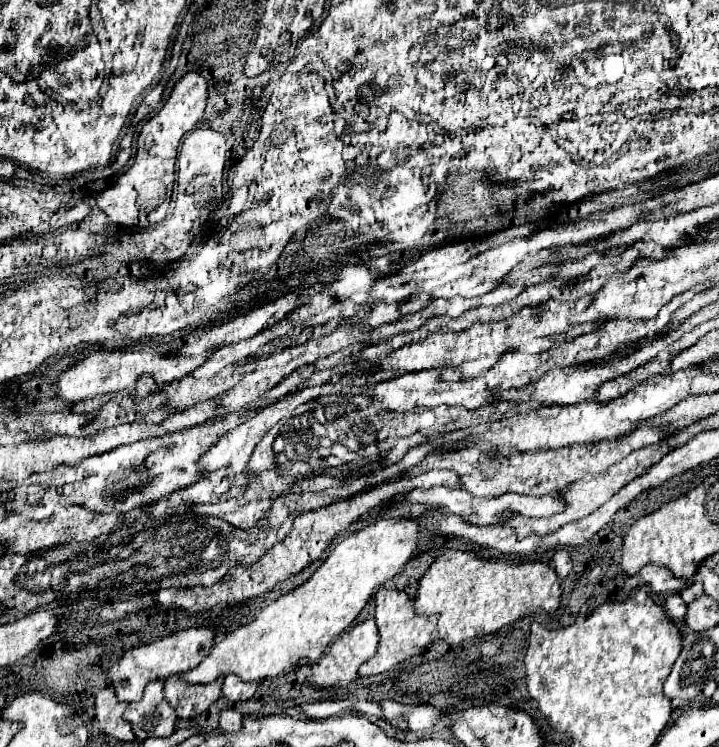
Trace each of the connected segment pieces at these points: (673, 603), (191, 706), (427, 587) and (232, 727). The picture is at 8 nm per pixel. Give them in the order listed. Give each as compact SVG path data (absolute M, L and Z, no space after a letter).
M668 595L666 597L666 615L676 623L680 625L684 621L684 611L686 611L686 603L682 601L680 595Z
M172 675L164 681L164 693L180 719L194 719L220 697L222 681L224 677L206 685L192 685L182 681L178 675Z
M450 549L422 575L414 607L416 613L438 613L440 639L458 645L476 635L494 633L526 613L538 609L554 613L560 607L560 593L558 575L548 563L506 563Z
M226 707L220 711L220 729L226 731L240 731L240 723L242 723L242 713L234 707Z

